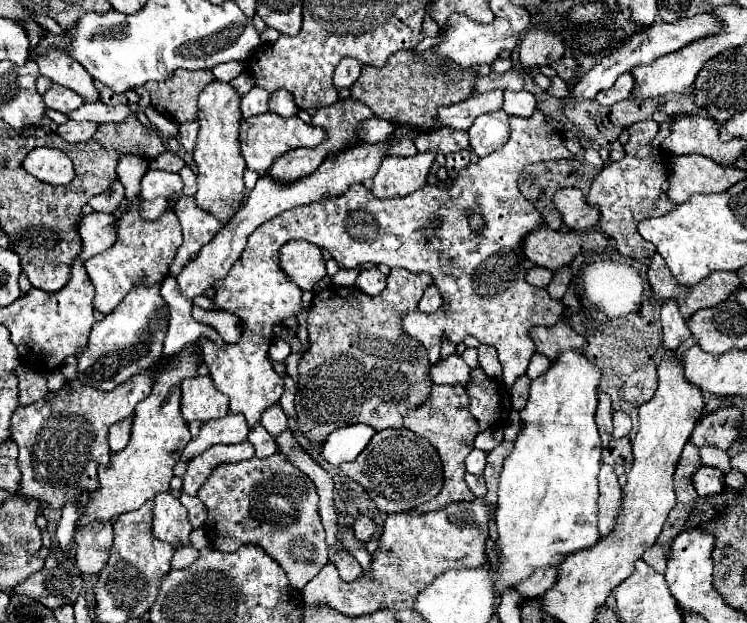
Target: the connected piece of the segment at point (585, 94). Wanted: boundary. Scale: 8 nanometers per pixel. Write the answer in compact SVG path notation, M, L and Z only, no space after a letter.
M696 14L692 18L684 18L678 20L676 24L664 24L664 22L654 22L652 26L646 26L642 32L632 34L630 40L626 40L626 44L620 44L614 48L614 52L610 56L604 56L588 74L582 76L582 80L574 86L574 98L594 98L598 92L608 90L616 78L628 70L632 70L636 64L648 64L664 54L676 52L680 48L684 48L686 44L698 40L700 36L712 36L714 32L720 30L720 22L710 14Z

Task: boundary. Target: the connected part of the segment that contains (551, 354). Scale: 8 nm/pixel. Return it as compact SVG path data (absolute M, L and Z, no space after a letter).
M558 322L554 326L534 326L530 328L530 338L536 346L536 352L544 354L550 360L558 358L558 354L566 348L586 348L586 340L578 332L574 332L566 322Z

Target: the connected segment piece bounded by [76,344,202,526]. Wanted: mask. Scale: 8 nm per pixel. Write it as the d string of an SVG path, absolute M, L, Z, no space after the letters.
M192 344L192 346L184 348L180 352L180 360L160 372L160 376L156 378L156 384L152 388L152 394L148 398L144 398L142 402L136 404L136 412L134 412L134 418L132 418L130 442L128 442L128 446L124 450L120 450L118 454L112 454L110 456L110 466L104 466L102 470L98 470L100 488L88 494L88 502L82 506L82 516L78 518L76 526L86 526L86 524L90 524L94 520L112 522L120 514L140 508L146 500L152 500L156 494L168 492L170 480L174 476L172 474L172 468L180 460L180 454L186 448L186 444L190 442L188 424L184 422L184 418L180 414L180 380L190 378L190 376L196 376L196 368L200 366L200 352L202 352L202 346L200 344Z

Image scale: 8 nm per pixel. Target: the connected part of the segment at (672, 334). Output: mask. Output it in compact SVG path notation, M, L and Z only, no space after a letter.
M668 300L662 302L662 312L660 312L660 320L662 320L662 330L664 330L664 346L670 350L676 350L684 340L690 338L686 320L682 318L676 300Z

